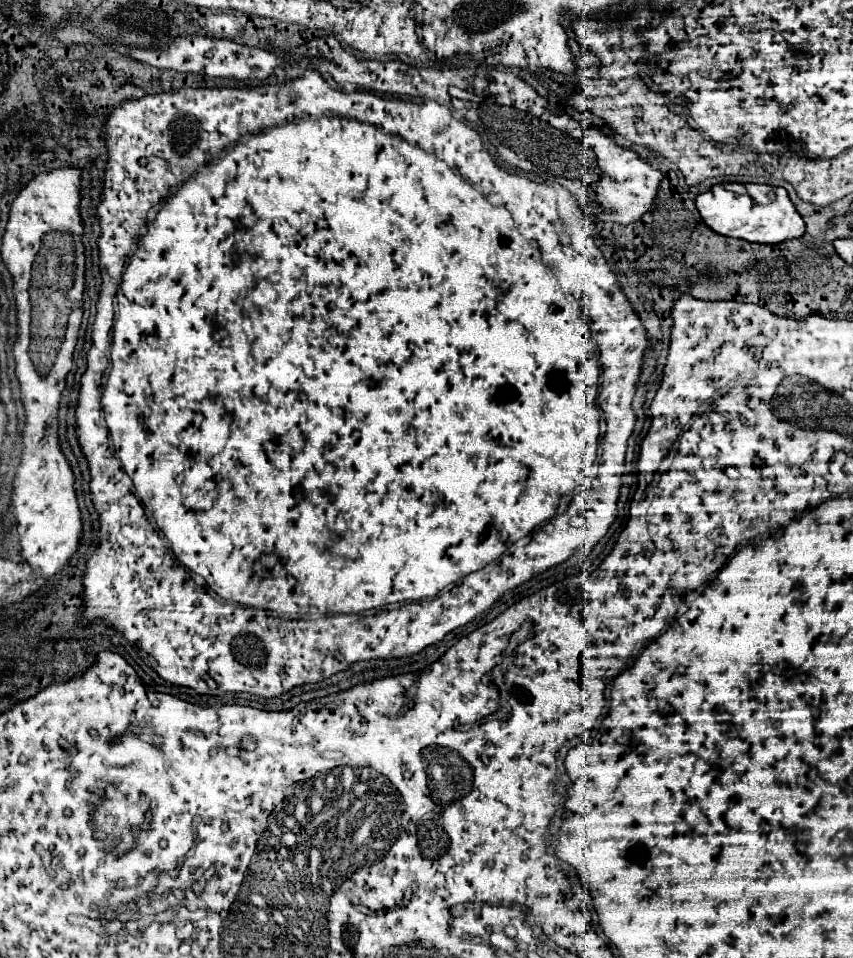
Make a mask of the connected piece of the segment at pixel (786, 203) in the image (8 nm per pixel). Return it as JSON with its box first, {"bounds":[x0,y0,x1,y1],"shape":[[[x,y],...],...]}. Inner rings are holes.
{"bounds":[696,185,806,243],"shape":[[[716,185],[708,193],[698,195],[696,207],[704,219],[704,223],[726,237],[746,239],[750,243],[782,243],[786,239],[802,237],[806,231],[802,215],[796,211],[794,203],[788,197],[784,187],[770,187],[770,185],[746,185],[744,191],[726,185]]]}

